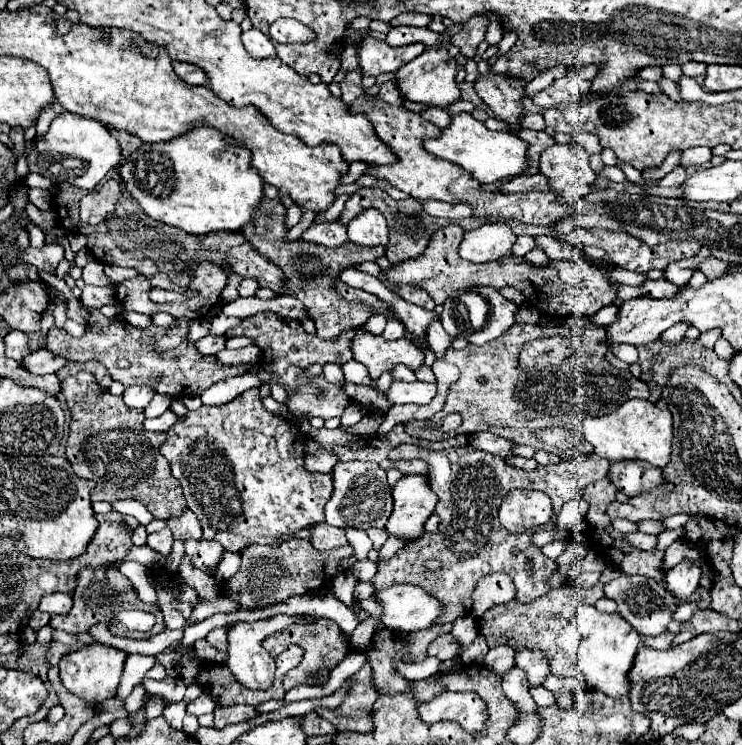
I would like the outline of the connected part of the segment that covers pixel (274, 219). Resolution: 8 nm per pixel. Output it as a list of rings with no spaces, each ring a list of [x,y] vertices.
[[[275,199],[273,211],[275,213],[269,215],[261,207],[261,213],[257,217],[253,217],[253,221],[249,225],[245,225],[245,229],[241,229],[241,233],[245,235],[247,241],[253,243],[253,247],[257,251],[261,251],[265,257],[273,259],[273,263],[277,263],[283,269],[283,273],[287,275],[287,281],[285,281],[287,293],[293,293],[299,301],[303,301],[311,319],[314,318],[317,336],[327,340],[334,339],[345,330],[361,327],[371,317],[369,309],[365,309],[365,305],[353,305],[353,303],[345,301],[343,297],[337,297],[337,293],[329,291],[329,285],[333,285],[333,281],[337,279],[341,269],[353,267],[363,261],[375,261],[379,255],[385,253],[385,247],[365,249],[363,245],[353,245],[351,241],[349,241],[349,245],[345,245],[341,249],[321,249],[317,245],[309,245],[303,241],[283,243],[283,237],[287,233],[283,227],[285,207]]]

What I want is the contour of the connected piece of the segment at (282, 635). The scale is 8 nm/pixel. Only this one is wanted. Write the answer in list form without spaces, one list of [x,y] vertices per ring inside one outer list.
[[[313,617],[309,623],[293,623],[293,625],[289,625],[287,629],[283,629],[283,631],[279,631],[279,633],[275,633],[265,639],[263,641],[263,647],[267,649],[267,653],[269,655],[279,655],[281,651],[285,651],[289,645],[301,645],[303,647],[303,651],[305,651],[305,655],[303,655],[303,661],[291,671],[287,672],[287,674],[283,678],[283,687],[286,692],[293,687],[297,687],[297,685],[313,685],[313,681],[311,681],[311,677],[309,675],[315,675],[317,673],[317,677],[321,679],[321,685],[325,685],[327,683],[327,679],[329,679],[329,673],[345,659],[345,655],[349,653],[349,643],[345,641],[345,635],[343,635],[343,631],[339,629],[339,625],[335,623],[335,621],[331,621],[331,619],[321,619],[321,617]]]

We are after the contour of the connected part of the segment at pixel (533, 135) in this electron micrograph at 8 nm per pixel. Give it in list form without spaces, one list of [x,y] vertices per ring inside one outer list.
[[[521,129],[517,133],[518,137],[528,143],[528,169],[527,174],[535,175],[539,171],[539,158],[541,151],[554,145],[555,139],[551,135],[547,135],[545,131],[531,131],[531,129]]]

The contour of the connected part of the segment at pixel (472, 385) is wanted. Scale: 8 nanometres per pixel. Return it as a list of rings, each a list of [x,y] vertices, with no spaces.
[[[513,325],[505,335],[489,341],[483,347],[467,345],[465,349],[447,349],[445,361],[459,367],[459,379],[449,387],[449,395],[443,409],[428,421],[410,421],[405,423],[405,431],[413,437],[431,442],[448,438],[448,433],[436,432],[433,428],[449,413],[459,413],[463,425],[459,425],[451,435],[491,431],[497,437],[511,439],[519,445],[533,445],[545,449],[545,443],[537,437],[543,429],[565,427],[571,431],[571,449],[569,453],[591,453],[589,441],[583,437],[583,419],[589,415],[605,415],[621,407],[629,399],[649,399],[649,387],[645,381],[635,379],[629,371],[621,371],[605,361],[605,333],[597,329],[591,333],[591,339],[583,347],[575,349],[555,371],[539,371],[531,377],[523,375],[517,369],[517,357],[521,347],[527,341],[543,337],[539,325]]]

